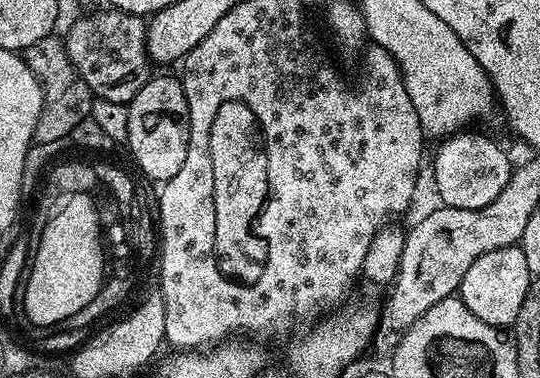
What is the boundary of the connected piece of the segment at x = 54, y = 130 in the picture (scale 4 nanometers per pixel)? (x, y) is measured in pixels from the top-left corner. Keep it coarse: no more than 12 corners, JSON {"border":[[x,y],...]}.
{"border":[[53,33],[24,48],[44,90],[37,144],[67,140],[93,93]]}

